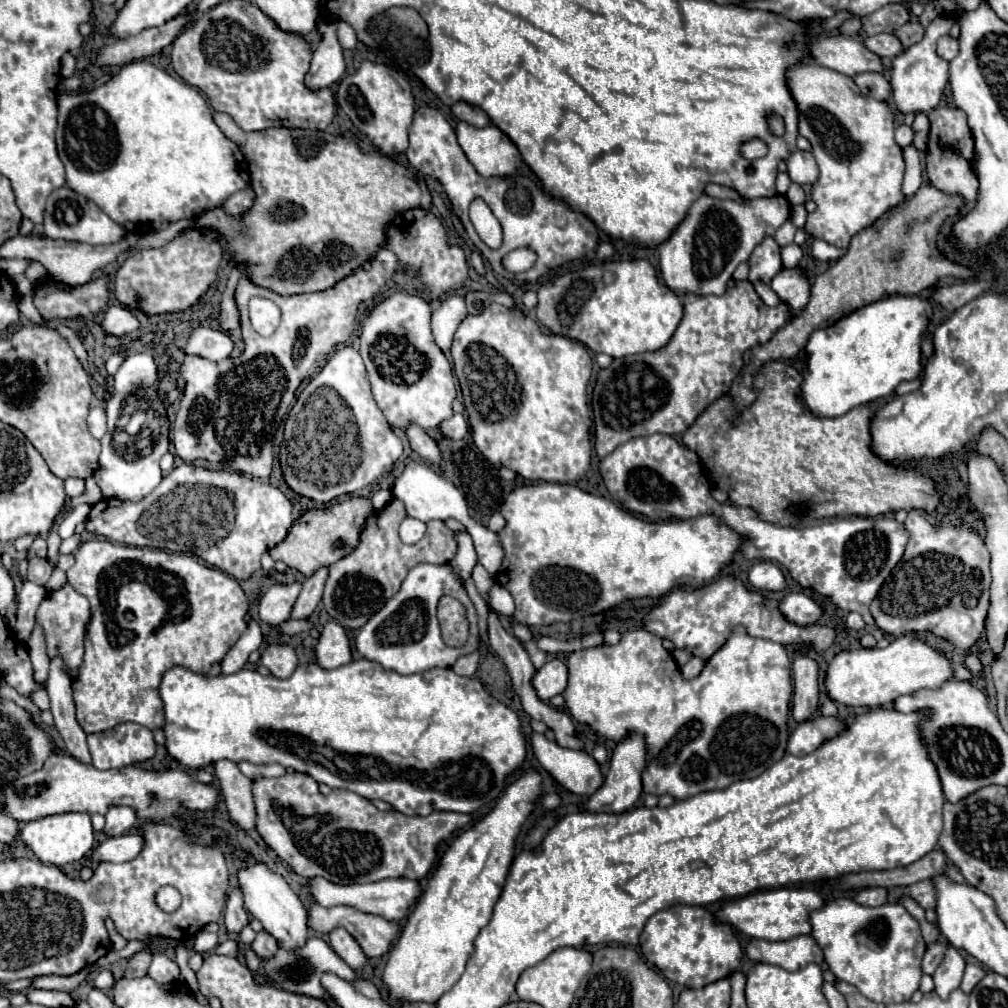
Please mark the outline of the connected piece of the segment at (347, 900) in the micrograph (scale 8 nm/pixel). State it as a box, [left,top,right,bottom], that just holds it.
[306,877,420,921]

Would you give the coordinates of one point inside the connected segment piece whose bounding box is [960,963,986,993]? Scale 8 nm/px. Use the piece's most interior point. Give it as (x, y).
(974, 973)

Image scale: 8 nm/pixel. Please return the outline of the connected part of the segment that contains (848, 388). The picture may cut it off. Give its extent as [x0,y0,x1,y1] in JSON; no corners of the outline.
[798,295,932,419]

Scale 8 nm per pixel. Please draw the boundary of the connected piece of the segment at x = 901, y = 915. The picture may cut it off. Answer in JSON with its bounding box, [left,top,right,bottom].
[810,897,926,1003]

